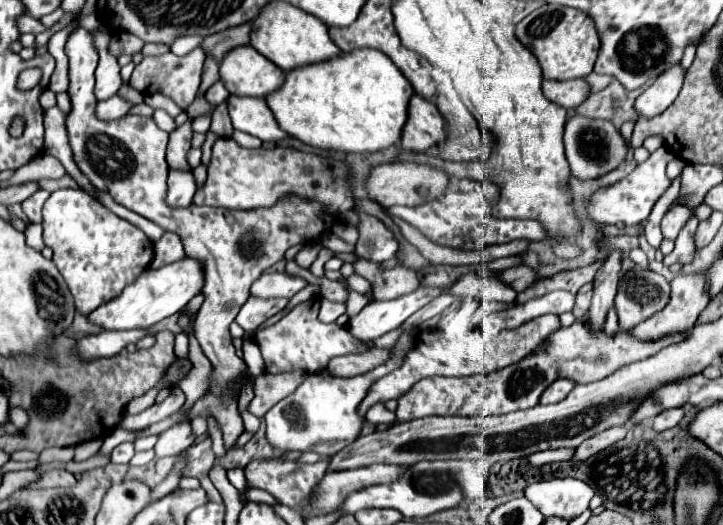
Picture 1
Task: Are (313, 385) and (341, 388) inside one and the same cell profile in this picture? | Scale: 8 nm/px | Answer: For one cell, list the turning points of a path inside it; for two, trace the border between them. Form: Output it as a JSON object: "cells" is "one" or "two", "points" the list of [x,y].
{"cells":"one","points":[[330,390]]}

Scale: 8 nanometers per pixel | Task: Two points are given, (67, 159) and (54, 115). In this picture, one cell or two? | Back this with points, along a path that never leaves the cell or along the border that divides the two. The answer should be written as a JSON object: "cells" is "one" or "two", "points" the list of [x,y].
{"cells":"one","points":[[56,137]]}

